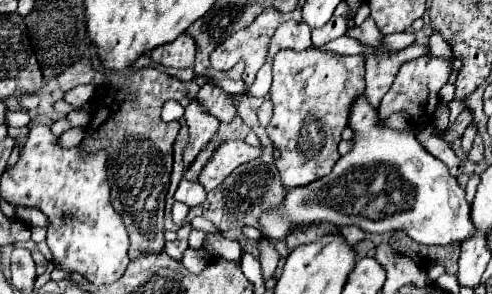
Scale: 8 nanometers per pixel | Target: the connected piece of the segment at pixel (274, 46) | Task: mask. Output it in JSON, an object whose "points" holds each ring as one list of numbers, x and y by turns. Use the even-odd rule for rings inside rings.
{"points":[[283,22,269,42,267,60,273,60,279,50,303,52,309,46,311,46,311,28,305,22]]}

